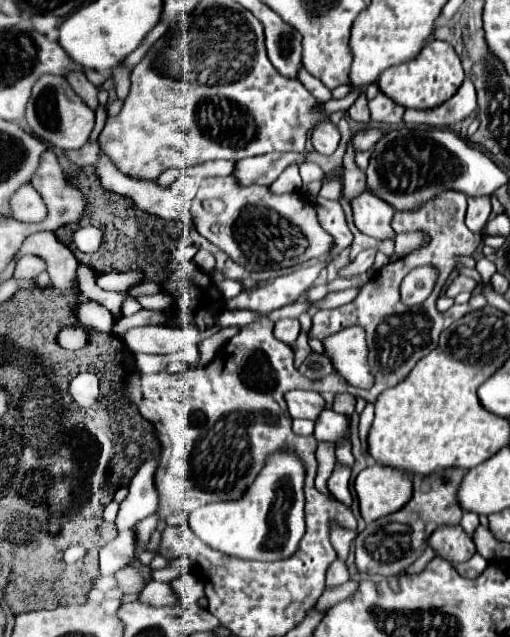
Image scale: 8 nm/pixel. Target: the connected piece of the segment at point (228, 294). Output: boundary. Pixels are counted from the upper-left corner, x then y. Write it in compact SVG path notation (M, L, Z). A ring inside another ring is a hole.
M222 280L222 282L218 282L216 286L218 286L218 290L222 292L222 296L224 296L226 300L238 296L238 294L244 290L242 282L238 282L238 280Z

